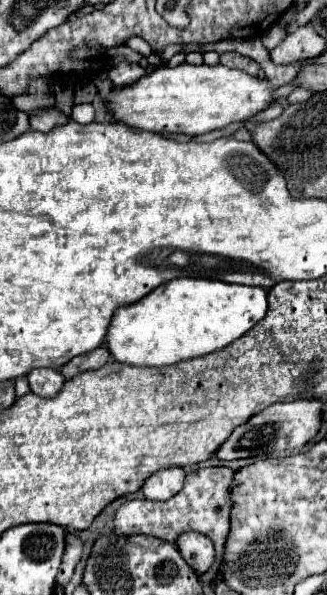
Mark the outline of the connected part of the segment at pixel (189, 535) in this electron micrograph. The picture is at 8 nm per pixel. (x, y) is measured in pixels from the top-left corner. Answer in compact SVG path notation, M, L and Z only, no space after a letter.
M184 532L178 542L176 542L176 548L180 550L182 558L200 574L208 572L210 570L210 564L214 562L214 546L212 546L212 540L202 536L202 534L196 534L196 532Z

